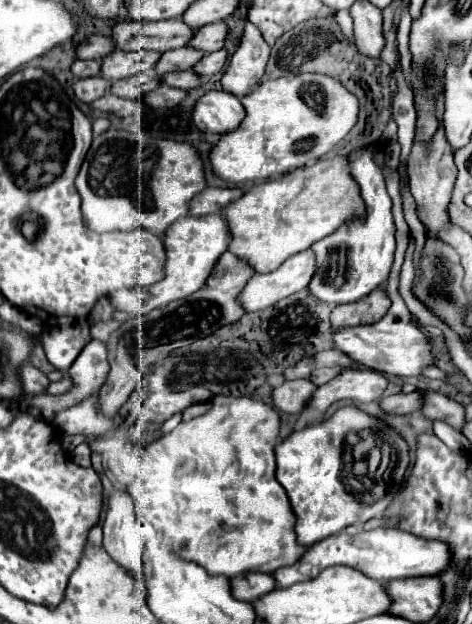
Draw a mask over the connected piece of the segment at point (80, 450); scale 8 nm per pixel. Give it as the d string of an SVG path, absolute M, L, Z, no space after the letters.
M86 443L78 445L74 451L72 451L72 461L80 467L90 467L90 447Z

